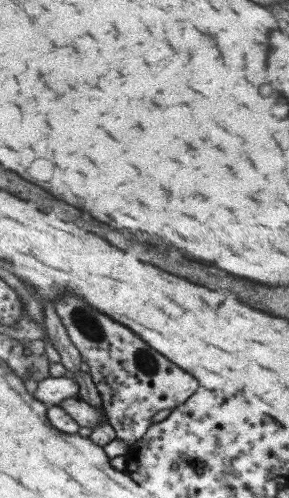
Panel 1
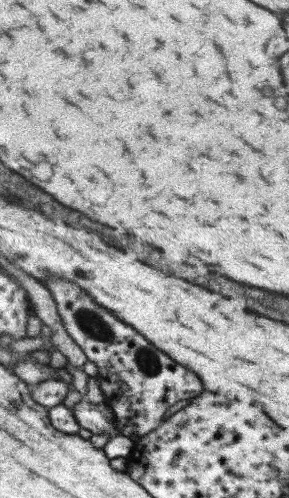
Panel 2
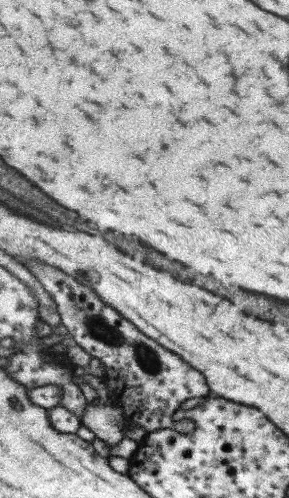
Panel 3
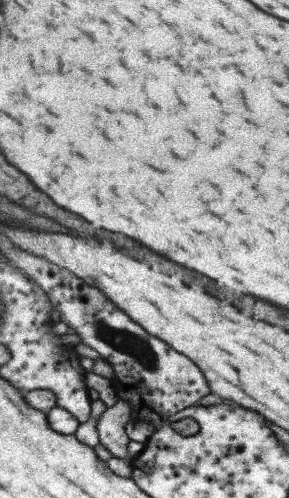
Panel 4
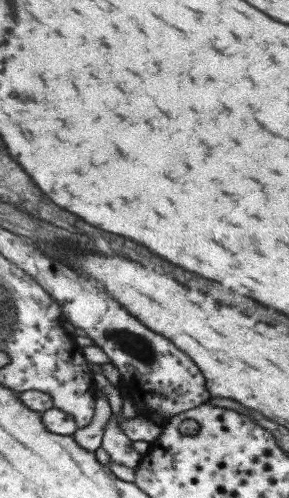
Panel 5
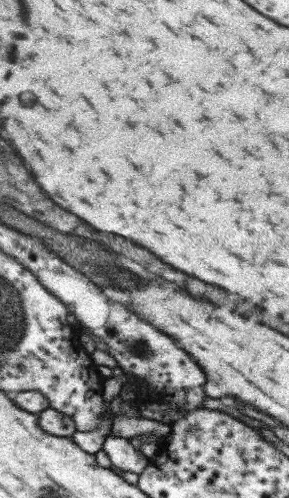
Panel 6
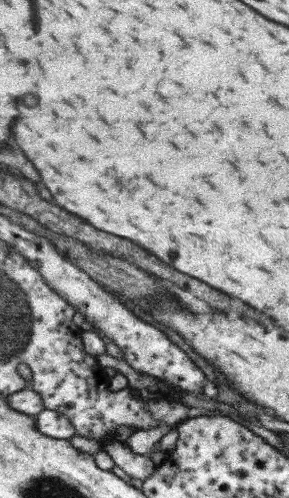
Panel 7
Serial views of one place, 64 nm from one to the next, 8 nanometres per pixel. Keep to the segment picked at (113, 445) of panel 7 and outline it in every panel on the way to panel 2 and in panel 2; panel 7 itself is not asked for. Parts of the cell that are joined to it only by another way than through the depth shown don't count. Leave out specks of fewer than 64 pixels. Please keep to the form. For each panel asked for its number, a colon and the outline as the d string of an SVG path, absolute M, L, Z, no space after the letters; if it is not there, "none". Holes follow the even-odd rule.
2: M81 400L77 402L75 418L77 424L89 430L93 436L105 434L109 440L119 436L119 430L115 428L115 410L111 410L107 404L91 404L87 400Z
3: M87 404L81 424L85 424L97 436L97 440L103 440L109 450L125 438L123 430L127 428L127 420L123 420L123 408L119 404Z
4: M119 400L115 406L107 408L103 412L103 416L97 420L97 434L99 434L99 442L101 446L113 456L113 458L119 458L119 460L125 460L129 466L133 464L135 456L131 456L127 452L127 444L131 440L127 440L125 436L125 424L131 422L129 420L131 416L131 406L123 400Z
5: M111 418L109 424L105 426L105 432L103 432L103 442L101 442L101 448L109 454L109 460L111 464L121 464L125 468L133 468L137 470L139 464L141 464L141 458L143 454L135 452L131 448L131 440L127 440L127 436L123 436L123 432L117 428L115 420Z
6: M107 436L105 442L103 442L103 448L101 448L109 460L111 460L111 466L113 468L119 468L121 472L133 472L137 476L143 474L143 470L151 464L149 458L145 458L139 450L133 450L129 440L123 440L123 438L115 438L115 436Z

